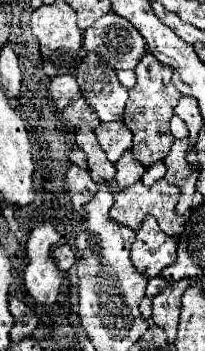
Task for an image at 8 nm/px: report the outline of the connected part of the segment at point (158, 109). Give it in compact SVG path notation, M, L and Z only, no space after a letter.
M146 52L138 66L136 66L136 86L130 90L130 98L126 102L126 112L124 112L124 124L132 130L134 134L134 154L144 166L152 166L158 160L164 160L170 152L170 146L174 142L174 136L170 134L168 122L174 116L174 106L180 98L178 88L172 84L172 70L170 66L160 64L150 52Z

